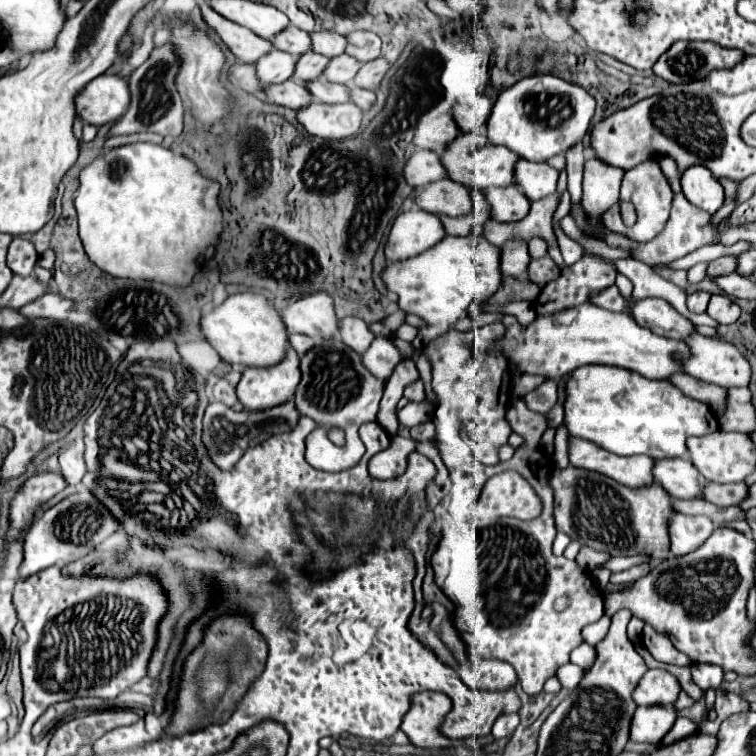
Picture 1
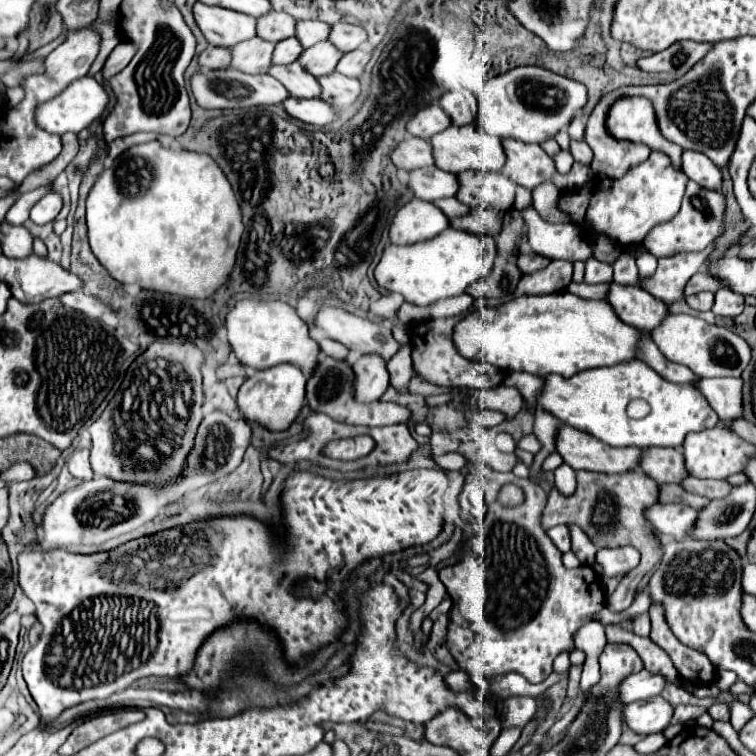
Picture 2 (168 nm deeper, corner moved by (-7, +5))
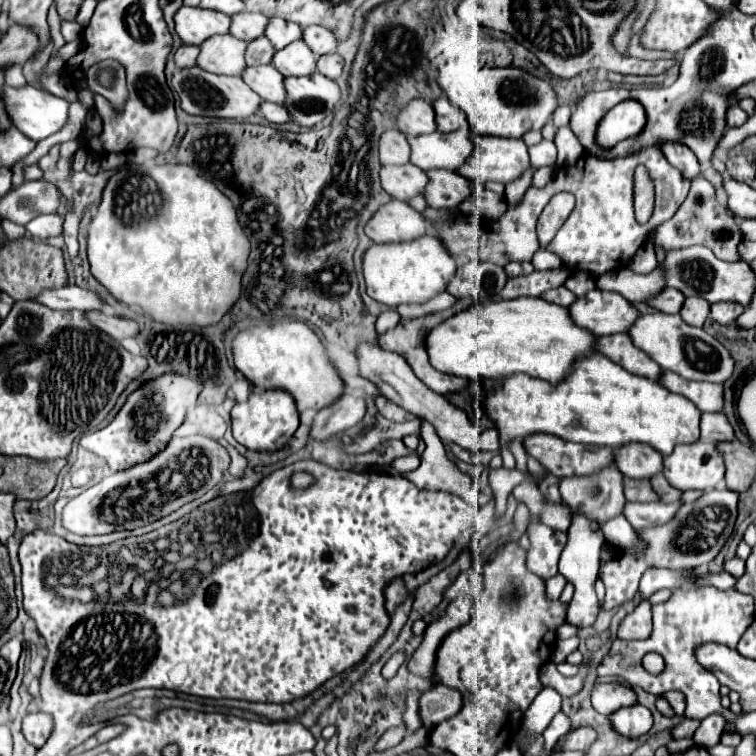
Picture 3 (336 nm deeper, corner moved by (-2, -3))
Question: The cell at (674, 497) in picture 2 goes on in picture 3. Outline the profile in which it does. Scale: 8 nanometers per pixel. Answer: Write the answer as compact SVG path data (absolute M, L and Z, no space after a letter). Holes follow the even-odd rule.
M623 477L623 493L627 501L659 501L649 481L635 481L631 477Z

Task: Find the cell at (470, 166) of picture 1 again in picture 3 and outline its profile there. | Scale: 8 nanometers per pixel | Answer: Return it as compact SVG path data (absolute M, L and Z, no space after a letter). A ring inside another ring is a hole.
M459 129L453 133L427 133L419 137L407 137L411 145L411 163L423 171L429 169L451 169L461 167L473 153L471 133Z

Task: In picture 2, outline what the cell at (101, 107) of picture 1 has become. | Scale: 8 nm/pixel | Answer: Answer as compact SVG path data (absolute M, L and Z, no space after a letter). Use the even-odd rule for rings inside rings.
M82 77L82 79L76 79L72 85L68 85L52 101L40 105L36 111L36 121L42 129L46 129L50 133L58 133L58 135L64 135L66 131L78 133L78 131L90 127L94 121L98 121L104 115L108 103L110 103L110 95L100 81L96 81L94 77Z

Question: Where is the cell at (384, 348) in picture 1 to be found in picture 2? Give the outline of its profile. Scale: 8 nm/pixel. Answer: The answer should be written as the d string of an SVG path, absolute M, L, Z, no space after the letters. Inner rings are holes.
M362 355L354 365L356 373L356 399L358 401L376 401L384 395L390 385L390 373L386 361L376 355Z

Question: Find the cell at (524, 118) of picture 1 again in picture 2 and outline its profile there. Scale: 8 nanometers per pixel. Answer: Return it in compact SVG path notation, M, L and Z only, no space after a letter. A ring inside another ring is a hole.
M516 67L504 75L486 79L486 83L482 83L474 95L480 105L480 127L486 133L500 139L516 139L536 145L566 129L576 111L582 111L588 101L586 85L542 67Z

